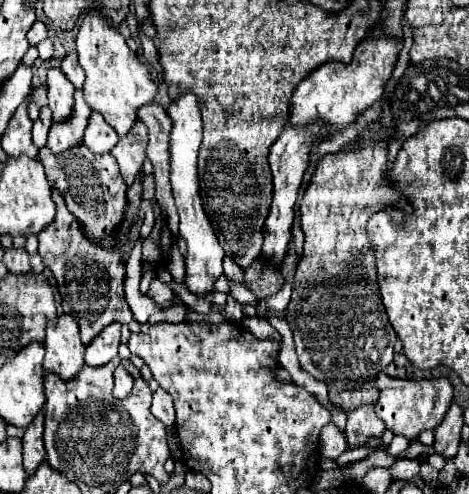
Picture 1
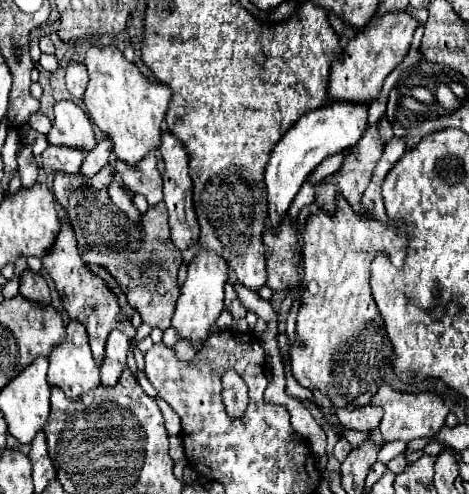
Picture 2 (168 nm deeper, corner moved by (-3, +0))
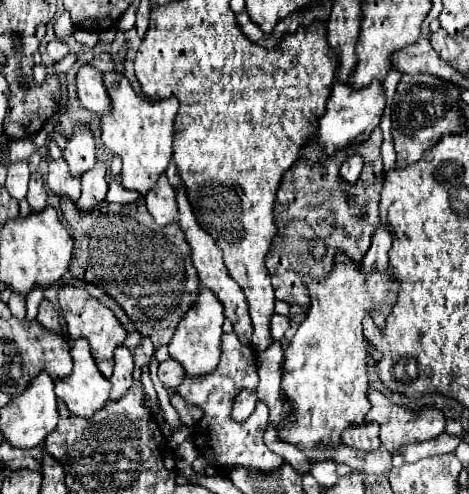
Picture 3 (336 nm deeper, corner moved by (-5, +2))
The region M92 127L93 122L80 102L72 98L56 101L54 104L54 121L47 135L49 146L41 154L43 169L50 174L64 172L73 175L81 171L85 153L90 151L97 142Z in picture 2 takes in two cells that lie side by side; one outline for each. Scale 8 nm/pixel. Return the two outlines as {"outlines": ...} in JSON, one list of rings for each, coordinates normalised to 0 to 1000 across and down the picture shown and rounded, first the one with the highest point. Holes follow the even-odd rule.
{"outlines":[[[[128,200],[115,211],[115,245],[102,267],[104,294],[156,296],[192,306],[207,283],[198,247],[179,215],[158,200]]],[[[104,294],[87,312],[87,332],[107,352],[136,348],[156,354],[173,346],[181,310],[179,302],[156,296]]]]}

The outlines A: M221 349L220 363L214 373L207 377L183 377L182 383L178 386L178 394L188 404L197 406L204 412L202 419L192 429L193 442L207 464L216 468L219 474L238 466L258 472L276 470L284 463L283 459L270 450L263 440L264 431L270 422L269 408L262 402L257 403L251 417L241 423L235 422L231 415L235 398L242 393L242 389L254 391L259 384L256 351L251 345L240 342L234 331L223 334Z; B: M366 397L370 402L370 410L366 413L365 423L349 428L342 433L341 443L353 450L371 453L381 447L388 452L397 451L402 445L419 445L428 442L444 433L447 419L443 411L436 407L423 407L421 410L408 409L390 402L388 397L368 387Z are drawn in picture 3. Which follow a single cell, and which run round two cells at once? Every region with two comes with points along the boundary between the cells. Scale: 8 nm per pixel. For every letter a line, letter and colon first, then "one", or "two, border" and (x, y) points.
A: one
B: two, border (365, 423), (374, 422), (378, 426), (381, 446)

